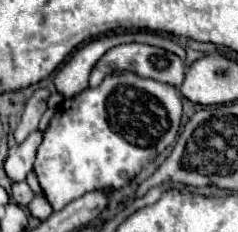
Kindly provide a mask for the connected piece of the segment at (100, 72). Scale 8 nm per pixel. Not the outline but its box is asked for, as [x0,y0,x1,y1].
[89,43,185,87]

